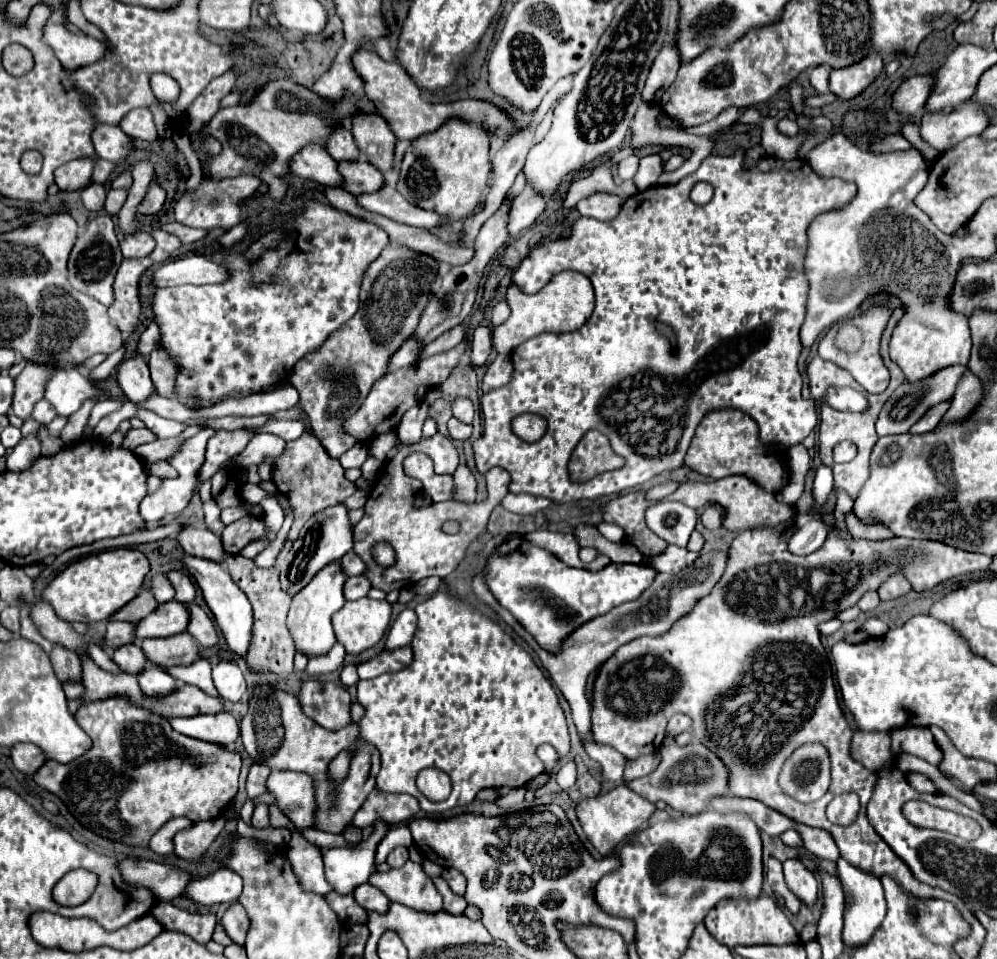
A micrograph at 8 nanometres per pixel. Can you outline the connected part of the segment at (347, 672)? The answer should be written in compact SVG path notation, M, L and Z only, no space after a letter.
M345 665L341 669L341 683L345 687L355 687L359 683L359 677L357 677L357 667L355 665Z

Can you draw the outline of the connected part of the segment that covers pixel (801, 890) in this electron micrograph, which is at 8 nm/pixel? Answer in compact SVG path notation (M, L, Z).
M787 859L787 861L783 863L783 873L785 873L787 887L789 887L803 903L813 905L815 899L817 899L817 891L819 891L819 883L817 883L815 875L809 873L799 859Z

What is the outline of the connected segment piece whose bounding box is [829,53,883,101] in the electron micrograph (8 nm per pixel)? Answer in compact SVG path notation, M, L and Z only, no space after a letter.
M869 53L861 63L837 69L831 73L829 89L843 101L851 101L861 95L883 71L883 61L879 53Z

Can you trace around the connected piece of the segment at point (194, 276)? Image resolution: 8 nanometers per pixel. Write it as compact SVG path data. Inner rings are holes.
M185 257L177 261L163 263L153 273L155 287L177 287L177 285L205 285L205 283L223 283L229 277L227 269L215 265L203 257Z

